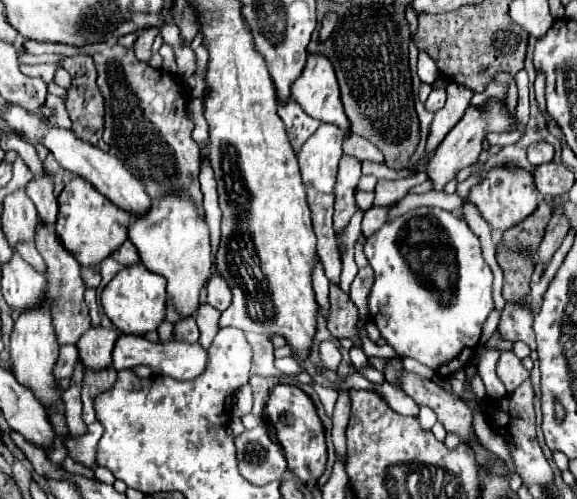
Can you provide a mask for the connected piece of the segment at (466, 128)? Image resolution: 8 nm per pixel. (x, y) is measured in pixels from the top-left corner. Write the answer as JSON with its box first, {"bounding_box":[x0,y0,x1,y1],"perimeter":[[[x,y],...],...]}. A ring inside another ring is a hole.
{"bounding_box":[426,98,516,190],"perimeter":[[[490,98],[486,104],[482,106],[470,106],[462,120],[446,134],[446,138],[442,140],[442,144],[436,148],[432,160],[428,162],[426,170],[428,170],[428,176],[430,180],[434,182],[434,190],[442,190],[442,186],[452,180],[456,176],[456,172],[460,168],[466,168],[470,164],[474,164],[480,156],[480,150],[482,150],[482,142],[486,140],[486,134],[490,132],[508,132],[512,130],[512,126],[516,124],[516,114],[512,114],[506,106],[506,98],[504,100],[494,100]]]}

